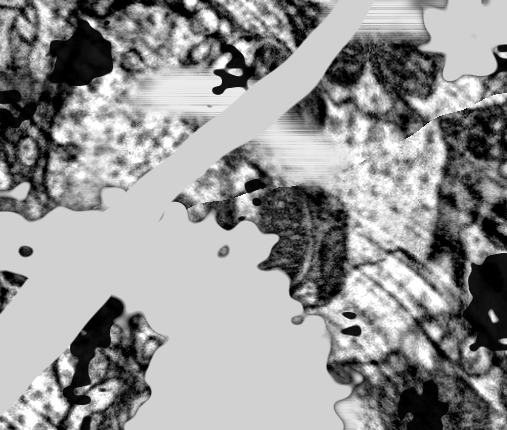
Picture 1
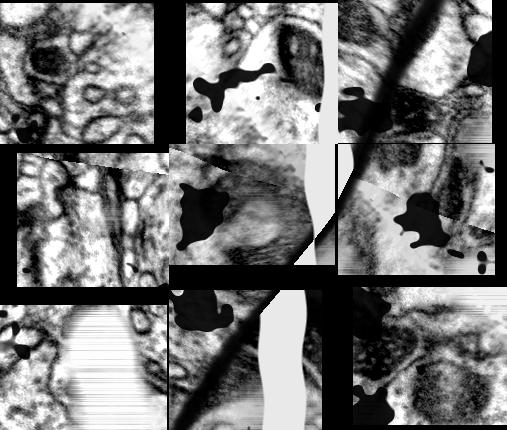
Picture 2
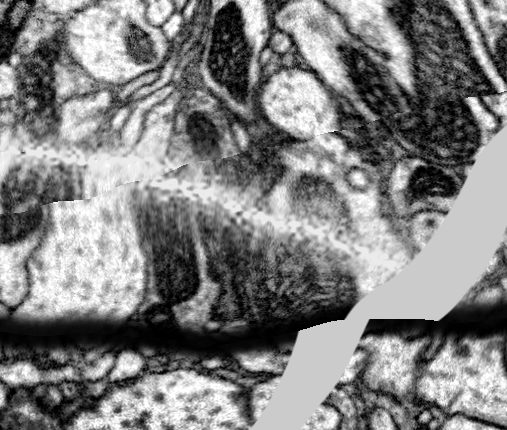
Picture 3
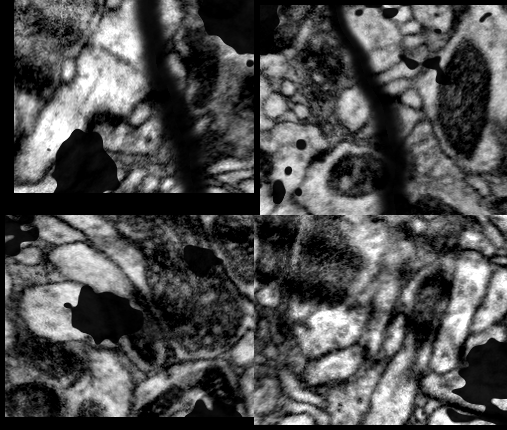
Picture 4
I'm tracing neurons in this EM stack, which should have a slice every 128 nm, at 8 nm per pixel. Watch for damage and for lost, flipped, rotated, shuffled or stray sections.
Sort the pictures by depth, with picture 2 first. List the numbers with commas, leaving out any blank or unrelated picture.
2, 1, 3, 4

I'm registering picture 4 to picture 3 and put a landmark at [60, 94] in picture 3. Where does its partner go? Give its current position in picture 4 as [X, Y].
[344, 85]

